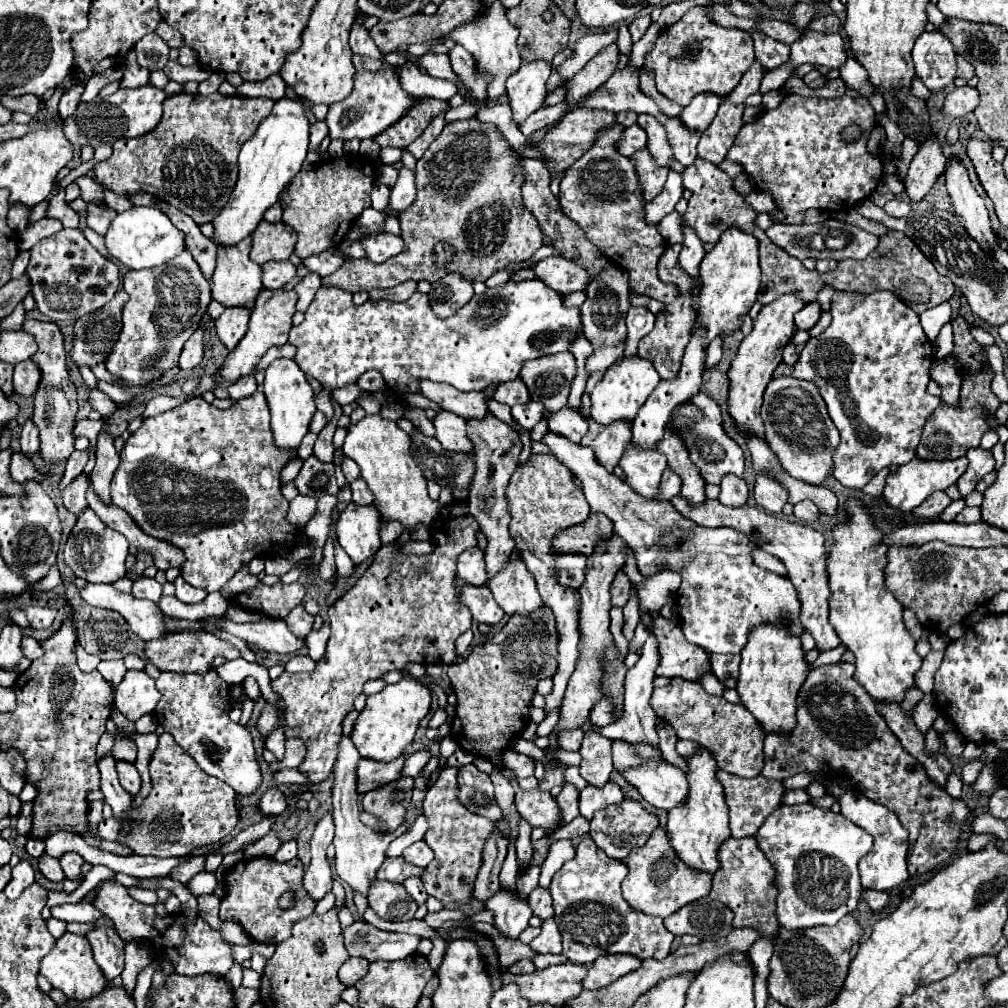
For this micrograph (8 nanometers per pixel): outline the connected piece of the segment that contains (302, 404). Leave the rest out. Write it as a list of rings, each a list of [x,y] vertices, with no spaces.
[[[277,359],[269,365],[269,369],[265,371],[265,397],[271,409],[271,431],[275,445],[281,451],[289,453],[289,459],[297,459],[297,449],[307,435],[309,421],[317,409],[313,401],[313,389],[307,383],[305,373],[297,367],[293,359]]]

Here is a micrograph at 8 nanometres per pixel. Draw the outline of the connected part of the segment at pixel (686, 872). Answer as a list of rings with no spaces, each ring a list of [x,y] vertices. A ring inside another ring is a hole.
[[[657,827],[653,835],[647,839],[643,847],[633,849],[621,863],[627,865],[629,873],[623,879],[623,897],[625,901],[635,909],[645,915],[655,915],[655,917],[669,917],[681,907],[707,897],[711,891],[711,875],[709,873],[695,873],[691,871],[673,851],[669,845],[667,833],[663,827]]]

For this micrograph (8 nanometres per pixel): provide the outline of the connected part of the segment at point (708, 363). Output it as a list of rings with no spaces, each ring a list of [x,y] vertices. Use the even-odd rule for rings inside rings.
[[[715,339],[715,343],[711,343],[707,347],[707,357],[705,357],[705,369],[715,367],[721,361],[721,339]]]

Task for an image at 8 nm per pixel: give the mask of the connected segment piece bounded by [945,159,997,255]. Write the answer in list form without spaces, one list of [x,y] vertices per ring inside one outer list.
[[[959,159],[949,161],[945,171],[945,187],[949,191],[953,211],[957,213],[957,217],[961,217],[971,239],[975,239],[979,247],[991,255],[991,245],[997,245],[997,235],[993,235],[983,199],[973,189],[967,169]]]

